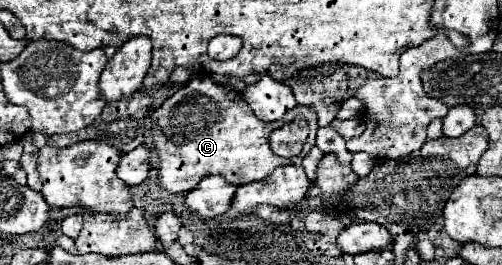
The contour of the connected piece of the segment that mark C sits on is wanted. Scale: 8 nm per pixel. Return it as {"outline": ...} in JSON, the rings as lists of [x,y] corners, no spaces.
{"outline":[[[195,77],[151,115],[151,141],[159,155],[159,185],[171,193],[185,193],[197,187],[197,183],[207,175],[221,175],[233,185],[245,185],[265,179],[275,171],[275,167],[301,165],[303,157],[307,157],[315,145],[317,131],[317,113],[309,107],[305,107],[303,113],[309,117],[311,129],[305,151],[299,157],[283,159],[271,151],[269,133],[275,127],[281,127],[285,119],[263,123],[253,115],[253,109],[237,91],[213,83],[209,77]]]}

